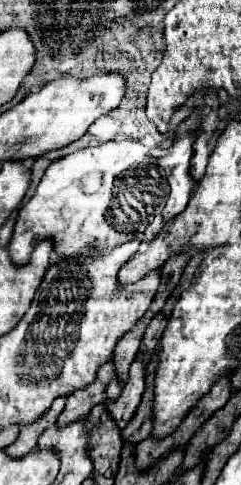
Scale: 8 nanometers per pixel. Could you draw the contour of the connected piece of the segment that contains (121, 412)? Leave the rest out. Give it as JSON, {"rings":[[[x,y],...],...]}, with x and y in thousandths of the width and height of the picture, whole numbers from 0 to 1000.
{"rings":[[[568,732],[568,740],[544,753],[535,765],[535,786],[510,794],[510,806],[494,814],[485,827],[452,827],[461,835],[444,839],[452,856],[469,860],[469,868],[485,872],[494,885],[519,885],[527,872],[544,868],[577,827],[585,827],[585,810],[593,810],[593,773],[602,773],[602,753],[585,748],[585,732]]]}

